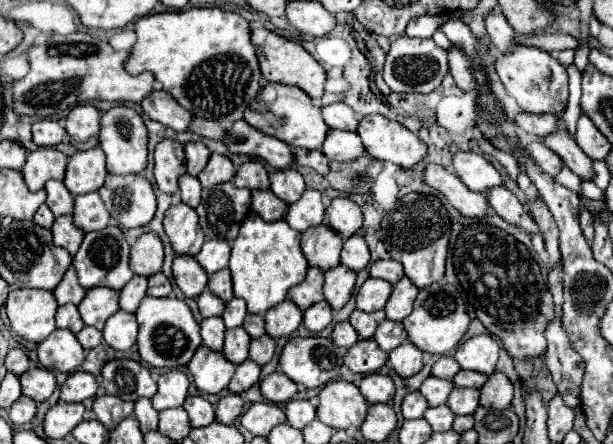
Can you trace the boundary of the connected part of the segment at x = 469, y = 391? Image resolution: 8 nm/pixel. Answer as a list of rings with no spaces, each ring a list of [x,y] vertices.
[[[454,388],[448,396],[448,406],[454,414],[474,414],[478,408],[480,392],[476,388]]]

